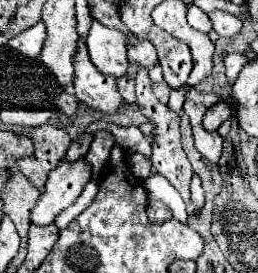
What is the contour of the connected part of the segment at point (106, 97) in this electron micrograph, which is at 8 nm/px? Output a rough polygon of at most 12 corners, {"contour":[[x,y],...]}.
{"contour":[[77,42],[73,90],[97,112],[123,104],[115,78],[99,74]]}

